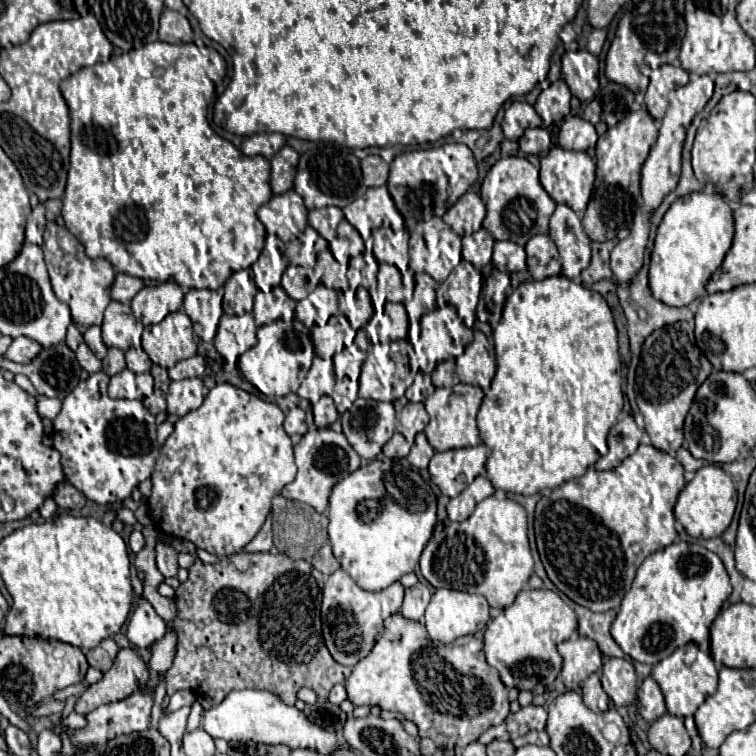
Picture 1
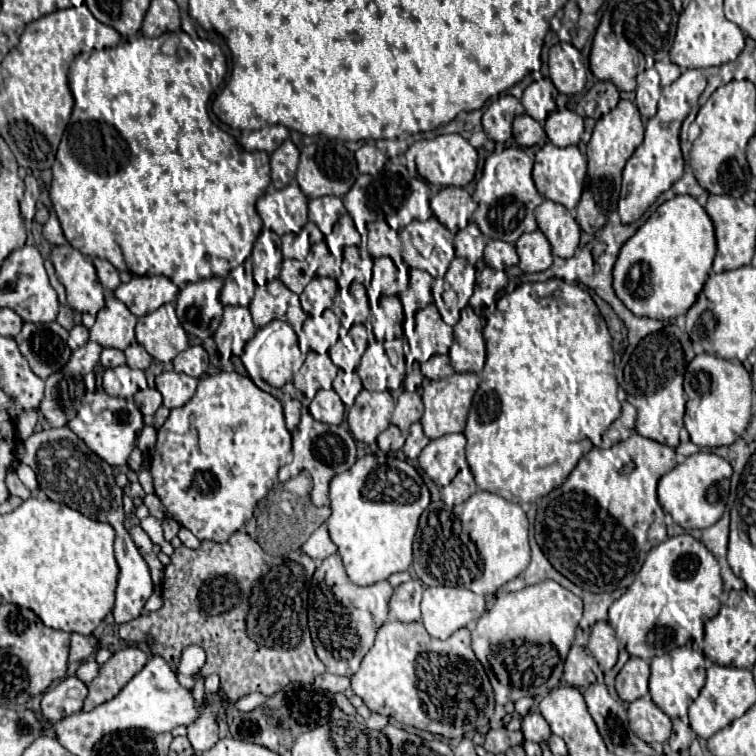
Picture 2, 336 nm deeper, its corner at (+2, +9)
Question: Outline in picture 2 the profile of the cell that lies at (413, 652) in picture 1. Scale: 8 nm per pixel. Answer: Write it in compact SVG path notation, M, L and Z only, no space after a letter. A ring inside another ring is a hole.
M386 622L376 634L376 642L364 656L358 672L352 676L352 690L364 700L364 704L382 716L392 716L400 724L428 730L444 738L462 738L468 730L478 730L488 724L494 714L494 692L490 680L470 648L470 630L460 628L448 640L432 638L420 622Z

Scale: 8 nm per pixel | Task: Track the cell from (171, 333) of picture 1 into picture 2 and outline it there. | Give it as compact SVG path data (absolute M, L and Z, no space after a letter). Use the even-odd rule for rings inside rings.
M174 304L160 306L156 312L142 316L136 326L136 340L160 362L174 360L190 346L188 336L176 318Z

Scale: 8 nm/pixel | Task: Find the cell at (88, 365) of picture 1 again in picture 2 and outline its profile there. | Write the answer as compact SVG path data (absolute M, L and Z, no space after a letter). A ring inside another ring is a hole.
M74 326L70 330L70 338L68 338L68 346L72 350L78 350L80 346L84 346L88 342L88 328L86 326Z

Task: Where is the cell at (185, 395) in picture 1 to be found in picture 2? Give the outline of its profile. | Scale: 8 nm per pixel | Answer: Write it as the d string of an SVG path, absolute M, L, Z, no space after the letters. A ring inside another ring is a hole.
M162 372L156 376L156 388L164 396L166 408L180 408L184 406L196 392L196 378L180 372Z

